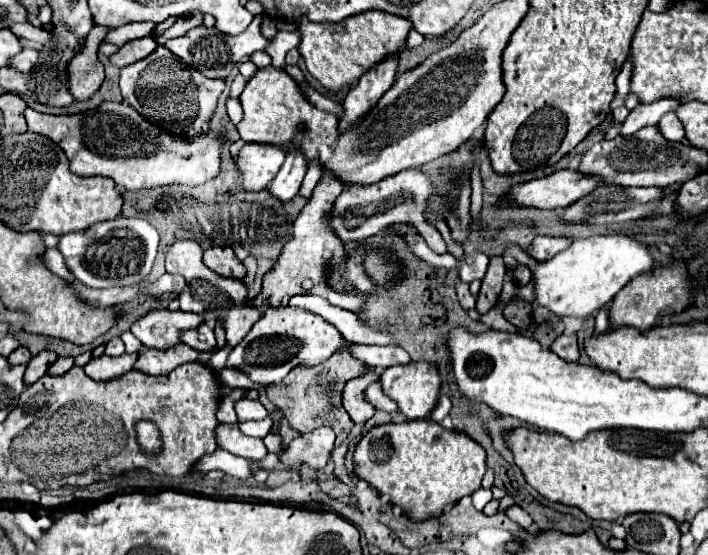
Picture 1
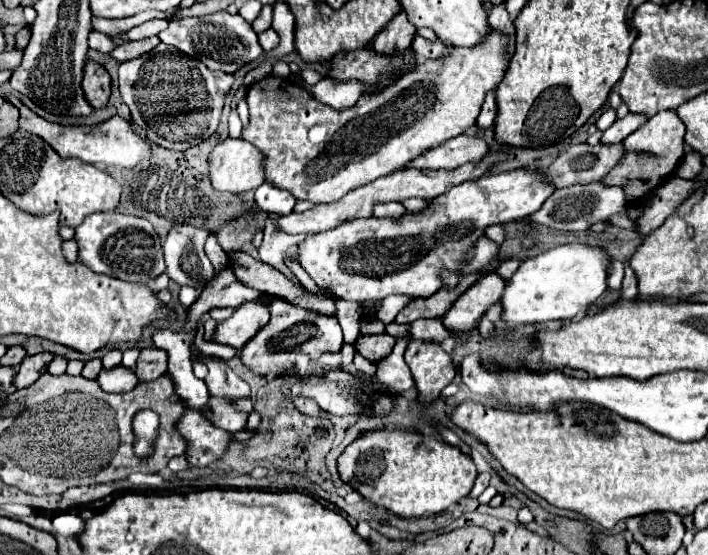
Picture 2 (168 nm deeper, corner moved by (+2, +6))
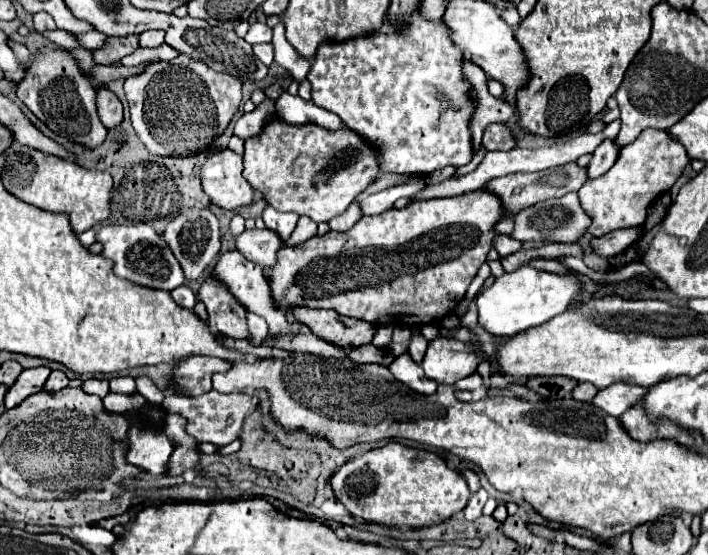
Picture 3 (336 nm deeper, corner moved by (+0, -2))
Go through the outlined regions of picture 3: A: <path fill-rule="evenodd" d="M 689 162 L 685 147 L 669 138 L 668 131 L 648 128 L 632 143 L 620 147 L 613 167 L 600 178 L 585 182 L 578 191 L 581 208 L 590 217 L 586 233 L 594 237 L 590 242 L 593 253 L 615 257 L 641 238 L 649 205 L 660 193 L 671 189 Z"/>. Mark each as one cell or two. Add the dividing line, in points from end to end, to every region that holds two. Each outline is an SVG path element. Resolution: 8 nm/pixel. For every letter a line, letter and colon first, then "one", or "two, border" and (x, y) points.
A: two, border (641, 227), (617, 228), (606, 234), (594, 237)

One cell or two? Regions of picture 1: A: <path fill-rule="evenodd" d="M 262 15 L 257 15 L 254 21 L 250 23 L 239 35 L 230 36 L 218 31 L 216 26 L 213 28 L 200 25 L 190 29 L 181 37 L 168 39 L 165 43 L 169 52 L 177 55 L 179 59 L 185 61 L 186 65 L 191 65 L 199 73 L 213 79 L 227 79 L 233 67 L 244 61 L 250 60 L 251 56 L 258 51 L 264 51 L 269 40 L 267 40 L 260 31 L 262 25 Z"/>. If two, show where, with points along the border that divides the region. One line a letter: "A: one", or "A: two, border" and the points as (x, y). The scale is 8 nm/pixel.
A: one

